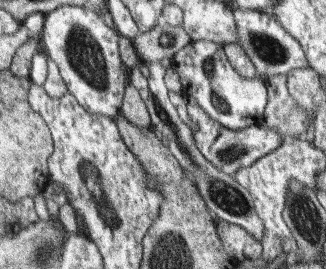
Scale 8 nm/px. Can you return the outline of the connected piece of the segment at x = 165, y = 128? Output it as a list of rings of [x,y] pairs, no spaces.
[[[152,61],[147,64],[147,67],[149,69],[147,80],[151,94],[145,97],[145,102],[152,120],[152,129],[168,139],[170,153],[177,159],[181,168],[184,168],[191,175],[193,181],[197,183],[197,191],[212,215],[228,223],[243,227],[250,235],[261,240],[265,234],[265,225],[256,213],[250,192],[245,187],[242,187],[235,177],[218,171],[212,163],[208,163],[202,152],[197,148],[187,121],[180,119],[176,106],[168,98],[169,90],[166,88],[166,84],[164,84],[167,68],[159,61]]]

